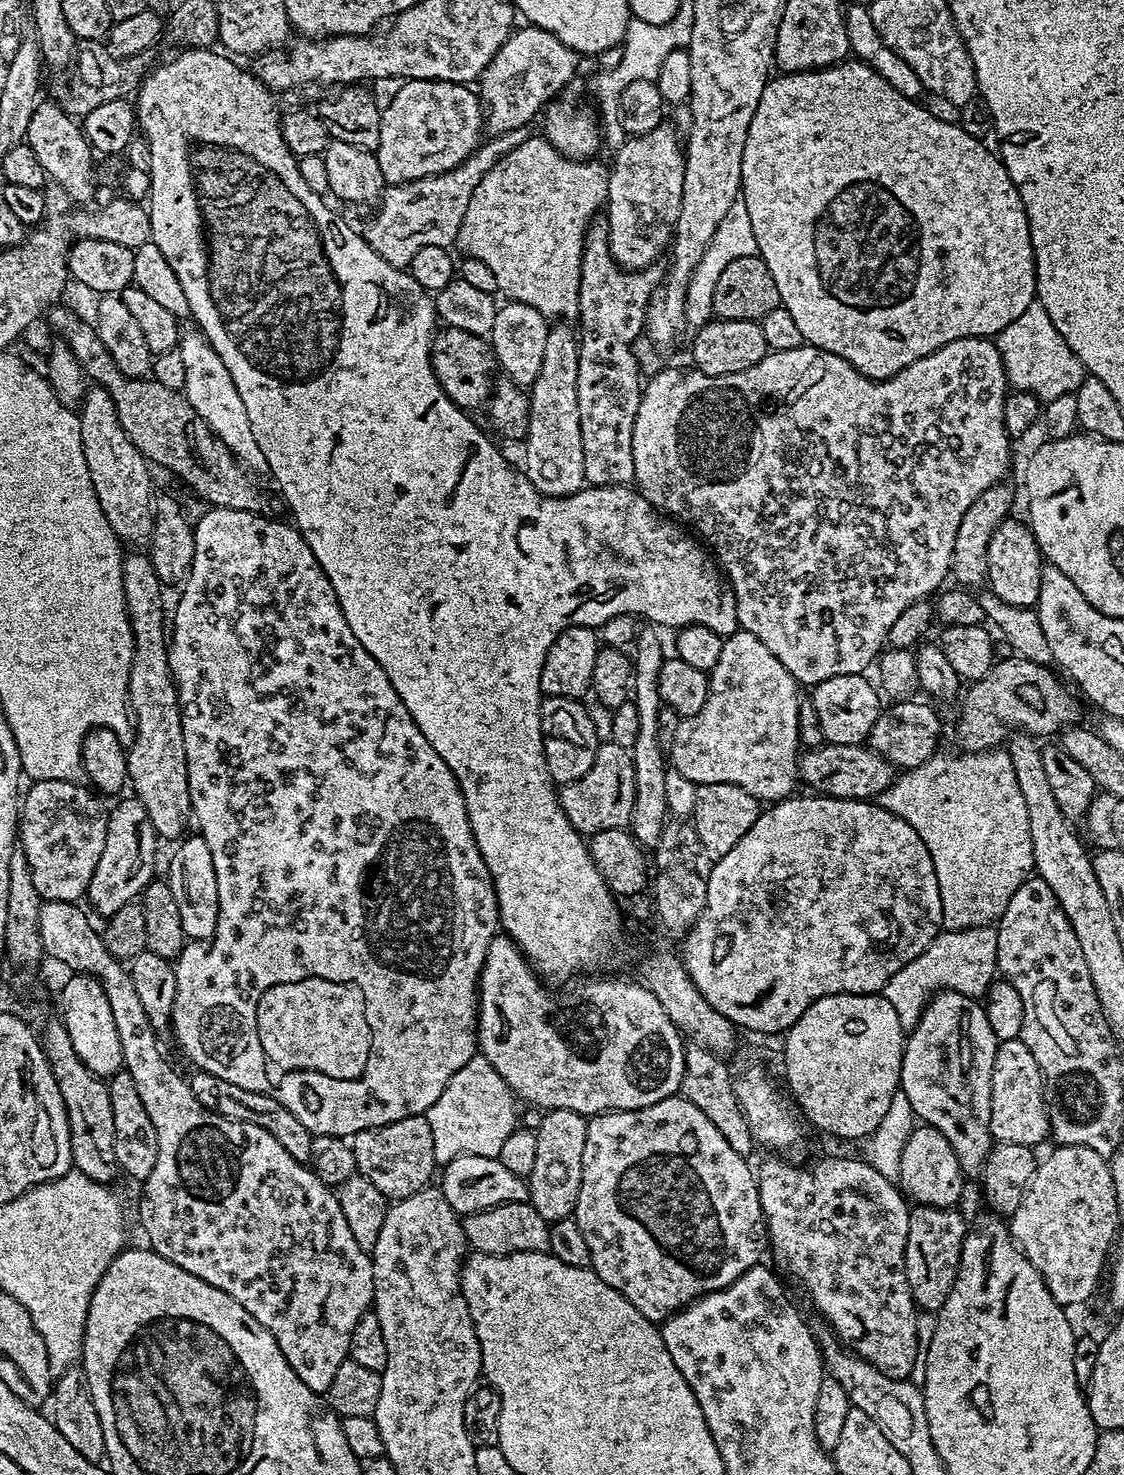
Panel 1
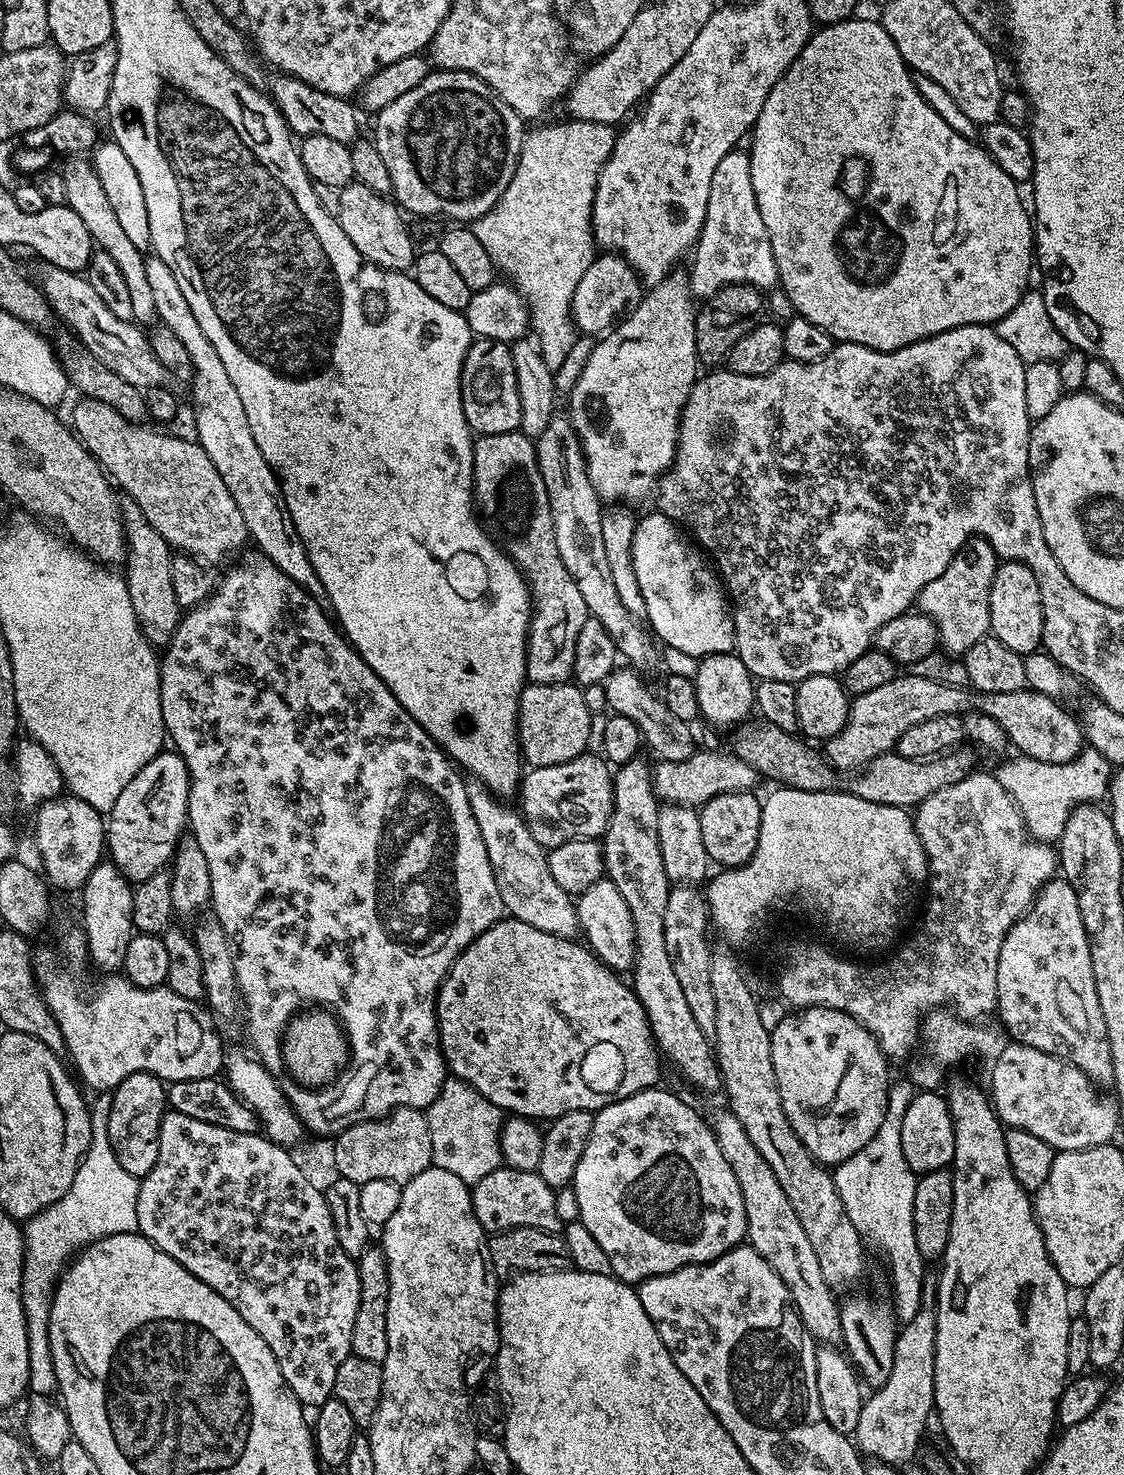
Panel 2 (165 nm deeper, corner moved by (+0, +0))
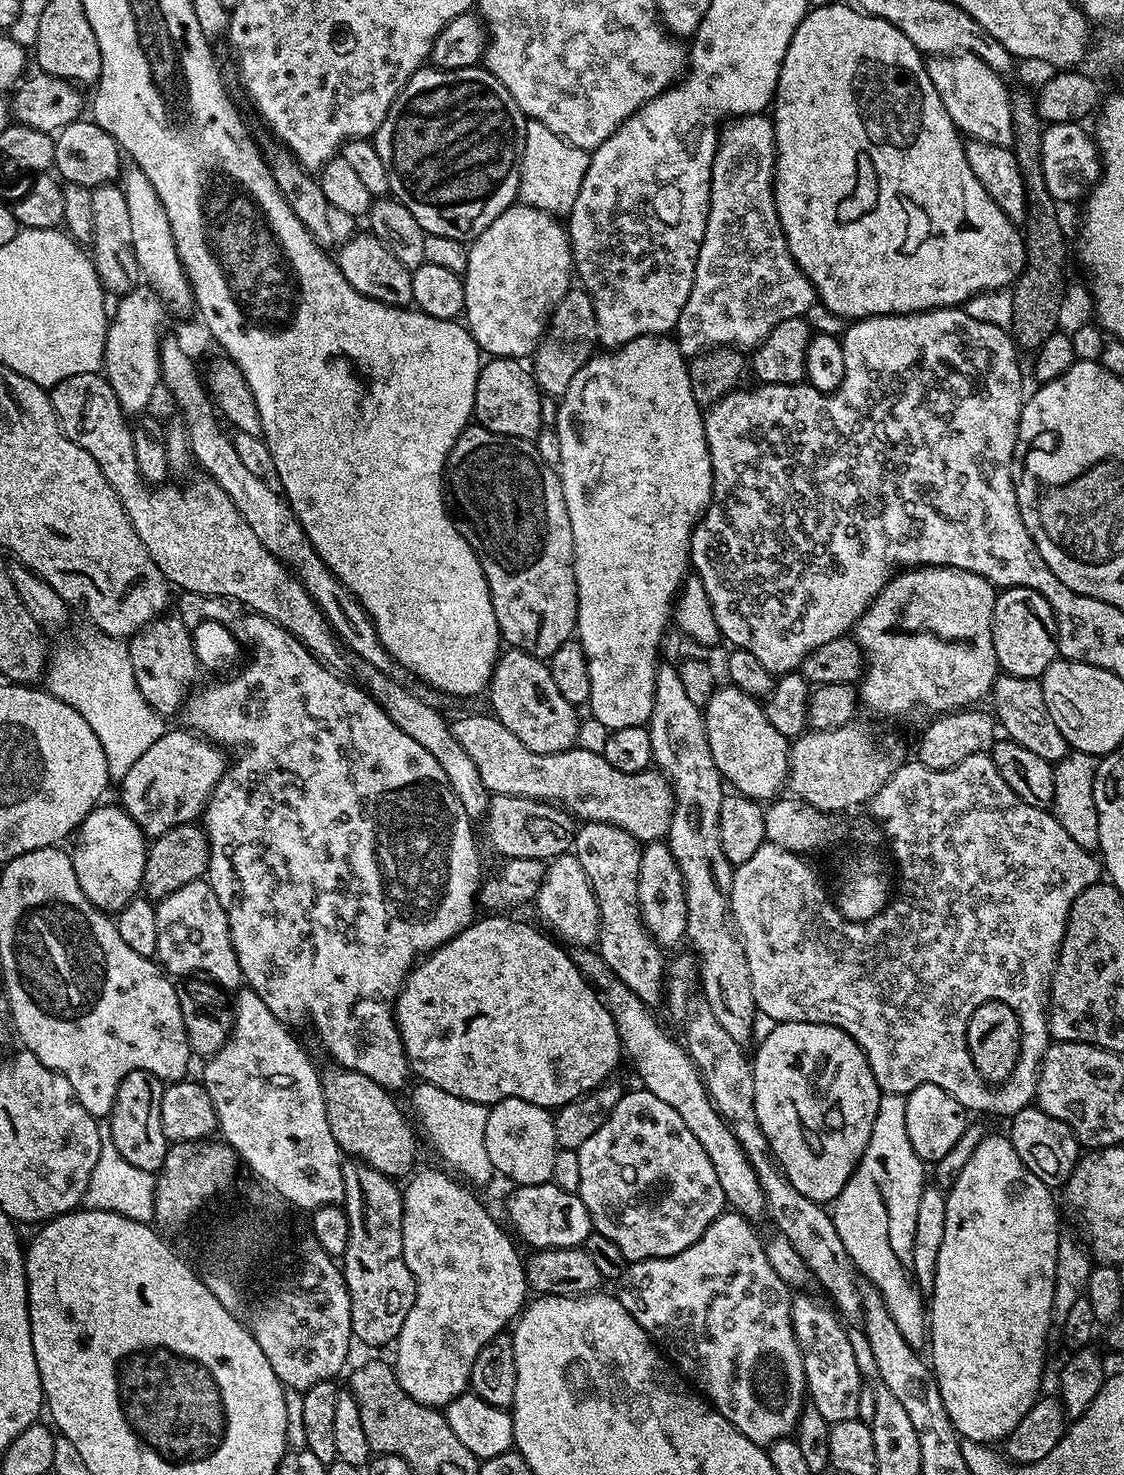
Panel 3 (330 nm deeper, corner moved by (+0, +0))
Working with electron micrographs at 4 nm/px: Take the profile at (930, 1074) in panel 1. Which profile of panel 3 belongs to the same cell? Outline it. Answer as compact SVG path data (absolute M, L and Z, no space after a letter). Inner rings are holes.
M985 1135L982 1142L978 1142L978 1146L974 1150L974 1154L970 1154L970 1162L966 1162L966 1166L962 1166L962 1174L958 1174L958 1178L954 1182L952 1188L947 1189L946 1195L946 1234L942 1234L942 1250L938 1250L938 1266L936 1267L936 1277L934 1278L934 1286L930 1293L930 1348L932 1344L932 1360L930 1356L930 1367L938 1382L938 1390L942 1394L942 1402L946 1406L946 1414L950 1418L952 1425L956 1427L957 1433L964 1440L973 1440L979 1444L989 1446L995 1445L997 1442L1003 1441L1010 1434L1010 1430L1014 1430L1014 1426L1018 1426L1018 1422L1022 1422L1022 1418L1026 1414L1026 1410L1030 1410L1030 1406L1038 1398L1041 1391L1040 1383L1044 1380L1044 1355L1048 1352L1048 1331L1054 1328L1052 1321L1052 1306L1054 1300L1054 1266L1058 1262L1058 1246L1062 1239L1060 1233L1060 1216L1056 1213L1056 1204L1058 1208L1058 1200L1052 1197L1053 1189L1042 1182L1042 1178L1034 1178L1034 1174L1030 1174L1030 1170L1026 1170L1026 1166L1022 1162L1022 1158L1018 1158L1018 1150L1014 1150L1011 1139L1007 1135L992 1136Z

